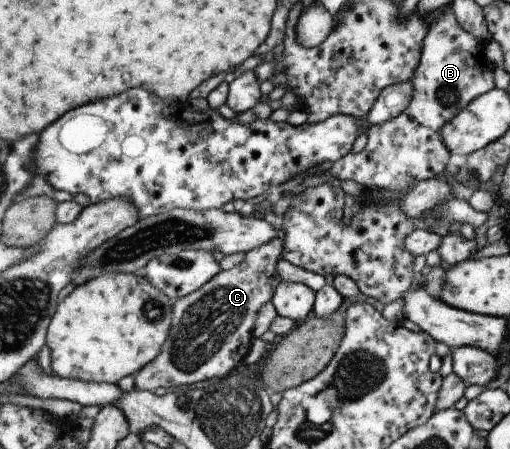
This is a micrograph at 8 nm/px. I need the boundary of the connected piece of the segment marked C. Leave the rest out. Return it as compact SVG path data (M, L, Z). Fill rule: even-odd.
M273 226L276 235L267 243L245 252L244 259L232 268L220 271L200 288L174 300L171 306L170 326L166 340L159 353L134 374L134 386L138 390L154 391L158 386L172 390L174 386L190 386L212 376L224 377L244 365L243 358L250 346L251 328L260 305L271 299L273 286L277 282L275 262L281 256L282 239Z

